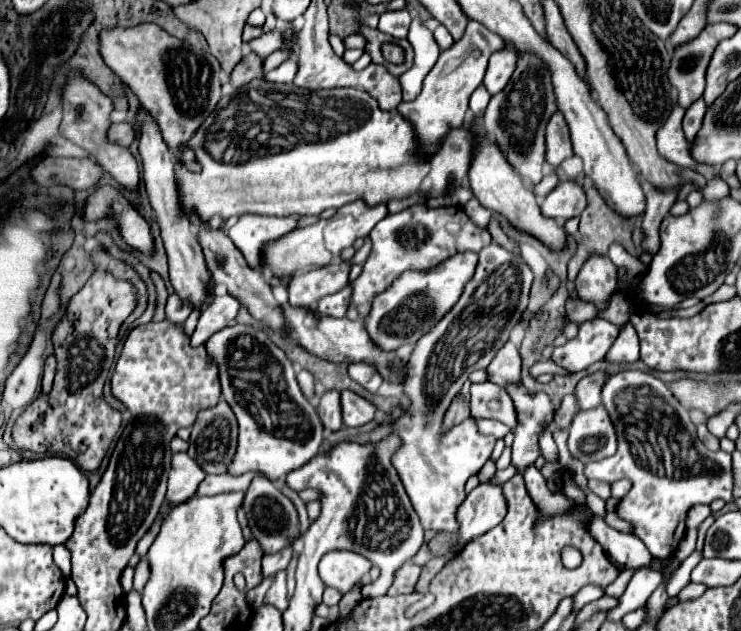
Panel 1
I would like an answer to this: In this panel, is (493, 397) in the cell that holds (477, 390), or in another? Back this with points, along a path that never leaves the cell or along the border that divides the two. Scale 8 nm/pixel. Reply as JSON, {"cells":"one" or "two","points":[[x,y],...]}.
{"cells":"one","points":[[486,392]]}

